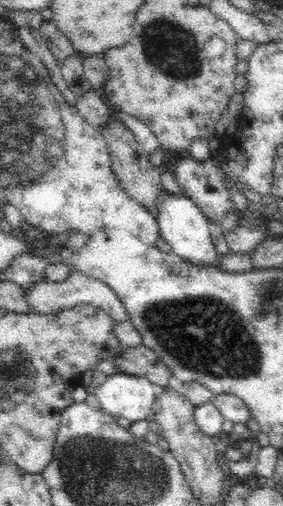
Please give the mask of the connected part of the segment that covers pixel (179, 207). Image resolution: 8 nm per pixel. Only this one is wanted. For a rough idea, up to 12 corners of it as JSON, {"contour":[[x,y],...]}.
{"contour":[[162,191],[159,236],[197,265],[220,256],[208,219],[189,198]]}

